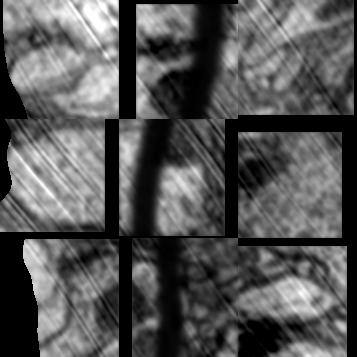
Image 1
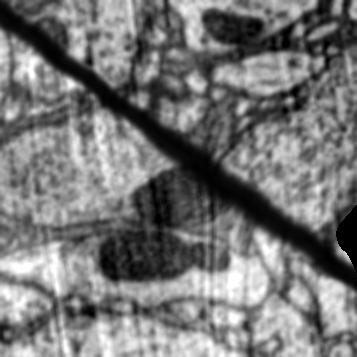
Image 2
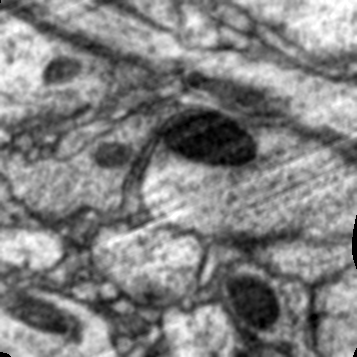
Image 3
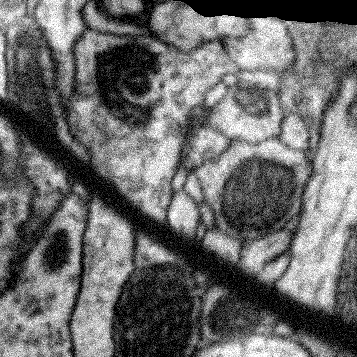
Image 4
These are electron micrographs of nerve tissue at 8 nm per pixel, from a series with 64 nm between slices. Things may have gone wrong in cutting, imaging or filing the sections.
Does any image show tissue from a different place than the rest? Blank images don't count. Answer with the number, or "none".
4

